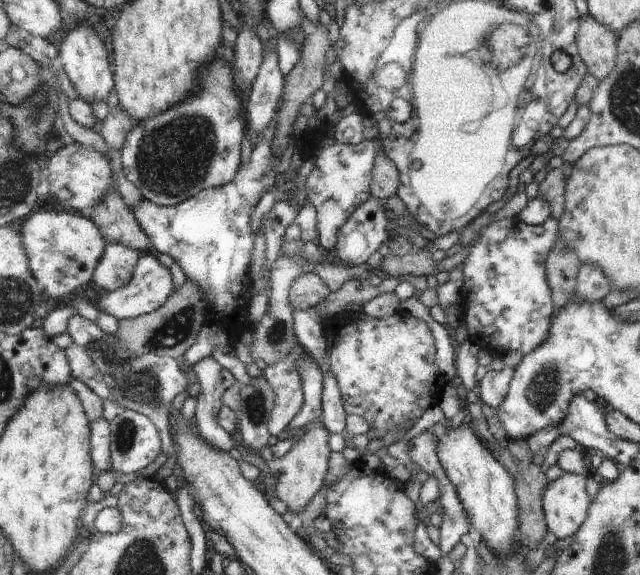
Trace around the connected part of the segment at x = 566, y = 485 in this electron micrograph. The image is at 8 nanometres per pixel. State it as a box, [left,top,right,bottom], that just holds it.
[541,473,590,539]

